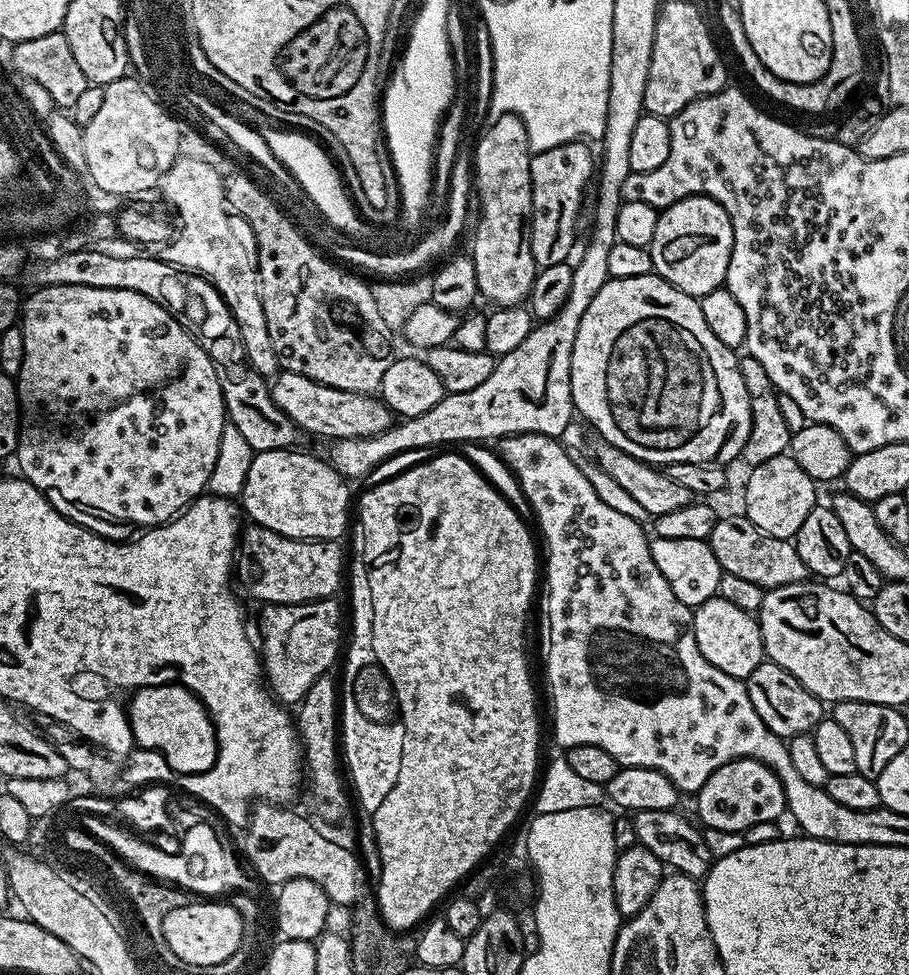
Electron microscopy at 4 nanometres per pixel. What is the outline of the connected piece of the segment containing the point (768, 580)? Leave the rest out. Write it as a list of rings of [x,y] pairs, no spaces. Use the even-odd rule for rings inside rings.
[[[743,514],[721,515],[714,530],[708,535],[707,542],[714,550],[714,558],[718,558],[723,571],[739,574],[765,590],[809,579],[806,562],[798,558],[798,550],[792,540],[774,538],[760,532],[758,526],[754,526],[754,522],[750,522]]]

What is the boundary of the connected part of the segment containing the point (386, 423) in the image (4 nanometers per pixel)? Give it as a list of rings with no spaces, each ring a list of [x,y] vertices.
[[[281,371],[271,381],[270,387],[276,405],[295,422],[301,433],[325,436],[328,442],[382,434],[394,423],[393,412],[383,400],[372,394],[338,390],[334,386],[314,382],[302,374],[285,371]]]

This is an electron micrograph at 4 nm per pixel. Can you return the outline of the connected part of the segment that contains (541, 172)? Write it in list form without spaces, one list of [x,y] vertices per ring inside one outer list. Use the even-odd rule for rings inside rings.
[[[584,140],[554,146],[554,150],[535,153],[530,162],[532,183],[532,233],[530,250],[537,269],[558,266],[569,259],[576,244],[576,223],[584,204],[584,187],[594,176],[594,152]]]

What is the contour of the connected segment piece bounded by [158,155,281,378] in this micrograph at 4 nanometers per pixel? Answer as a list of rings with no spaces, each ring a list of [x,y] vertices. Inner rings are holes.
[[[183,155],[170,166],[158,185],[158,192],[176,211],[180,224],[171,241],[159,249],[158,256],[173,268],[204,276],[220,291],[236,319],[249,364],[258,375],[272,378],[281,367],[270,342],[270,330],[266,330],[266,313],[262,311],[256,239],[247,222],[229,208],[220,175],[214,164]]]

